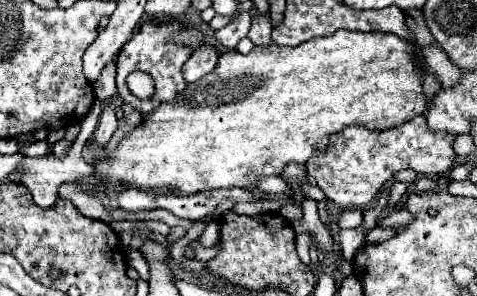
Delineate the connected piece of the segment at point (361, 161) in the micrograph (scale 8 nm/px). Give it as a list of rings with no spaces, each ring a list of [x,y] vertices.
[[[417,115],[415,119],[387,131],[345,127],[329,139],[325,151],[315,151],[305,167],[309,177],[317,181],[321,191],[335,205],[341,209],[365,209],[397,171],[413,169],[423,177],[445,175],[457,159],[453,141],[455,135],[447,135],[447,131],[429,131],[425,115]]]

